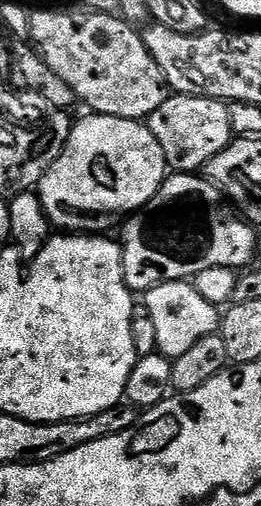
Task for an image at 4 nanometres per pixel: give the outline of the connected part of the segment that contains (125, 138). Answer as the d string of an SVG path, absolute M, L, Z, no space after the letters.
M88 114L85 120L77 119L73 123L60 156L40 179L38 195L45 214L57 229L71 230L76 234L96 234L108 230L104 228L111 226L115 216L124 218L139 208L145 208L150 198L158 194L169 172L162 146L158 146L158 138L154 138L147 123L117 116Z

